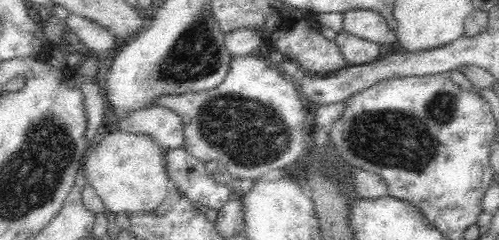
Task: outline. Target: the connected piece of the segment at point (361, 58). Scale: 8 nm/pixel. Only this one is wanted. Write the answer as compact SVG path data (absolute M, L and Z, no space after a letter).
M344 32L335 34L334 38L345 57L347 65L361 65L373 62L379 58L381 46L369 39L361 39Z

